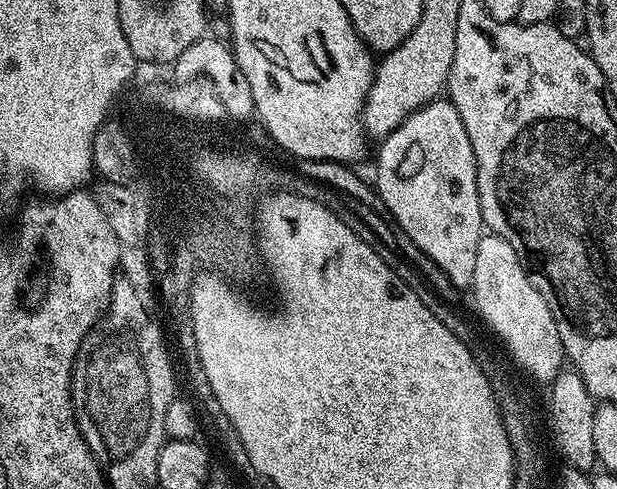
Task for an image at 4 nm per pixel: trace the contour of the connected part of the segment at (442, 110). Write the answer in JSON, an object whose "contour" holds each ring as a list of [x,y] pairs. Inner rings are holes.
{"contour":[[[439,98],[425,104],[419,112],[412,113],[406,121],[378,148],[378,184],[376,191],[390,211],[389,219],[404,230],[407,241],[445,279],[454,283],[459,290],[466,290],[474,283],[476,270],[476,246],[484,235],[480,198],[476,186],[476,154],[472,154],[472,142],[468,142],[468,130],[460,122],[460,114],[449,99]]]}

